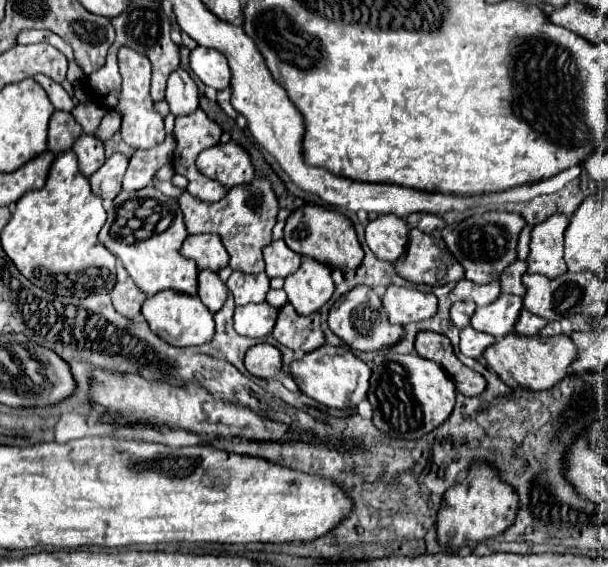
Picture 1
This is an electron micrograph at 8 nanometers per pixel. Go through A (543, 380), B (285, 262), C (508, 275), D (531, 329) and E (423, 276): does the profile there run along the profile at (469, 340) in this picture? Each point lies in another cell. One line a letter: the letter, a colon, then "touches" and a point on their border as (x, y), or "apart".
A: touches (489, 347)
B: apart
C: apart
D: apart
E: apart

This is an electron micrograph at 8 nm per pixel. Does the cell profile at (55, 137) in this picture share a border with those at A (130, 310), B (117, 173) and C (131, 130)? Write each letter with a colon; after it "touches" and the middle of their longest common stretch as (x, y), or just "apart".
A: apart
B: apart
C: apart

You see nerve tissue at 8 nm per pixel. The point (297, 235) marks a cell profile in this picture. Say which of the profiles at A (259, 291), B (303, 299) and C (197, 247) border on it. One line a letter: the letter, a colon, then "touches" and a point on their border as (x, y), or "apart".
A: apart
B: touches (318, 261)
C: apart

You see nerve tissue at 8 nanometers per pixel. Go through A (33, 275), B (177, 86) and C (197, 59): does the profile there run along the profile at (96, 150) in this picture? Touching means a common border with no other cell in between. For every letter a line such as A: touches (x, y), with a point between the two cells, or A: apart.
A: touches (78, 166)
B: apart
C: apart

